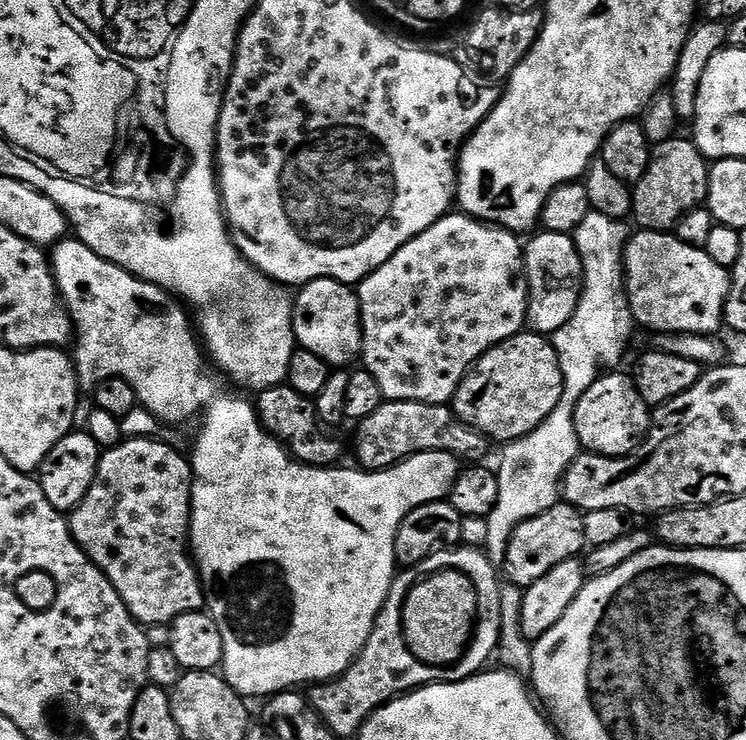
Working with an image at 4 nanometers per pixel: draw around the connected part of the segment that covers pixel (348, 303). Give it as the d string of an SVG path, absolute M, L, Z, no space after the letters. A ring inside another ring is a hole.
M311 280L303 285L294 296L292 325L297 345L310 350L310 354L318 354L330 366L348 366L344 364L361 355L364 328L360 324L360 298L347 284L337 280Z

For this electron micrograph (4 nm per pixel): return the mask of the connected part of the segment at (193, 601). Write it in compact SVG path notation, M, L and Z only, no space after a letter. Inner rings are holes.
M128 438L117 444L114 448L109 448L101 455L100 465L96 471L94 482L82 498L82 502L70 514L70 527L73 538L78 542L78 546L88 555L102 570L105 578L118 590L122 602L130 610L130 614L136 623L141 626L150 624L171 625L182 614L199 612L205 607L204 584L200 581L200 571L196 569L196 562L192 558L190 551L190 529L192 526L192 466L187 455L184 456L176 448L171 448L168 444L163 444L160 438Z

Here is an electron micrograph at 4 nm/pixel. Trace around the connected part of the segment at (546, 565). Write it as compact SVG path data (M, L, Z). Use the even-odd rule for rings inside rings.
M559 503L550 510L522 522L518 530L510 538L510 546L504 555L502 572L507 583L516 588L529 588L545 574L550 574L554 566L562 566L562 562L577 559L586 548L586 530L584 529L584 513L573 504Z

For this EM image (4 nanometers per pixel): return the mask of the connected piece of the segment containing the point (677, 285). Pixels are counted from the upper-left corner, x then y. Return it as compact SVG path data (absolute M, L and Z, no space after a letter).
M640 230L629 239L624 250L624 279L628 286L628 305L637 325L649 328L649 333L681 332L710 336L719 333L724 324L724 307L730 287L729 269L718 266L710 254L695 248L668 232Z

